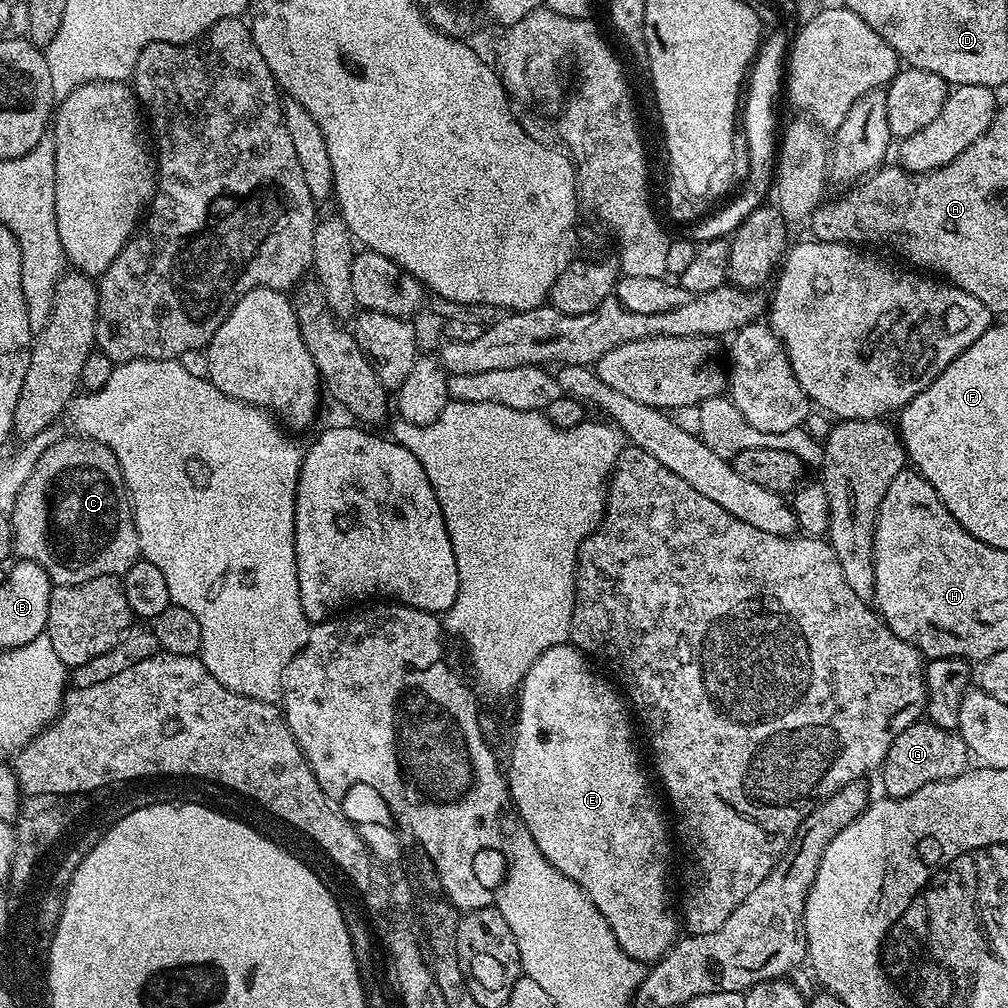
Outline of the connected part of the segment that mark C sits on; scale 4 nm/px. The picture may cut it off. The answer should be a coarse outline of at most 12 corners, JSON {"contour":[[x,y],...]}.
{"contour":[[64,434],[12,522],[53,585],[141,559],[118,458]]}

